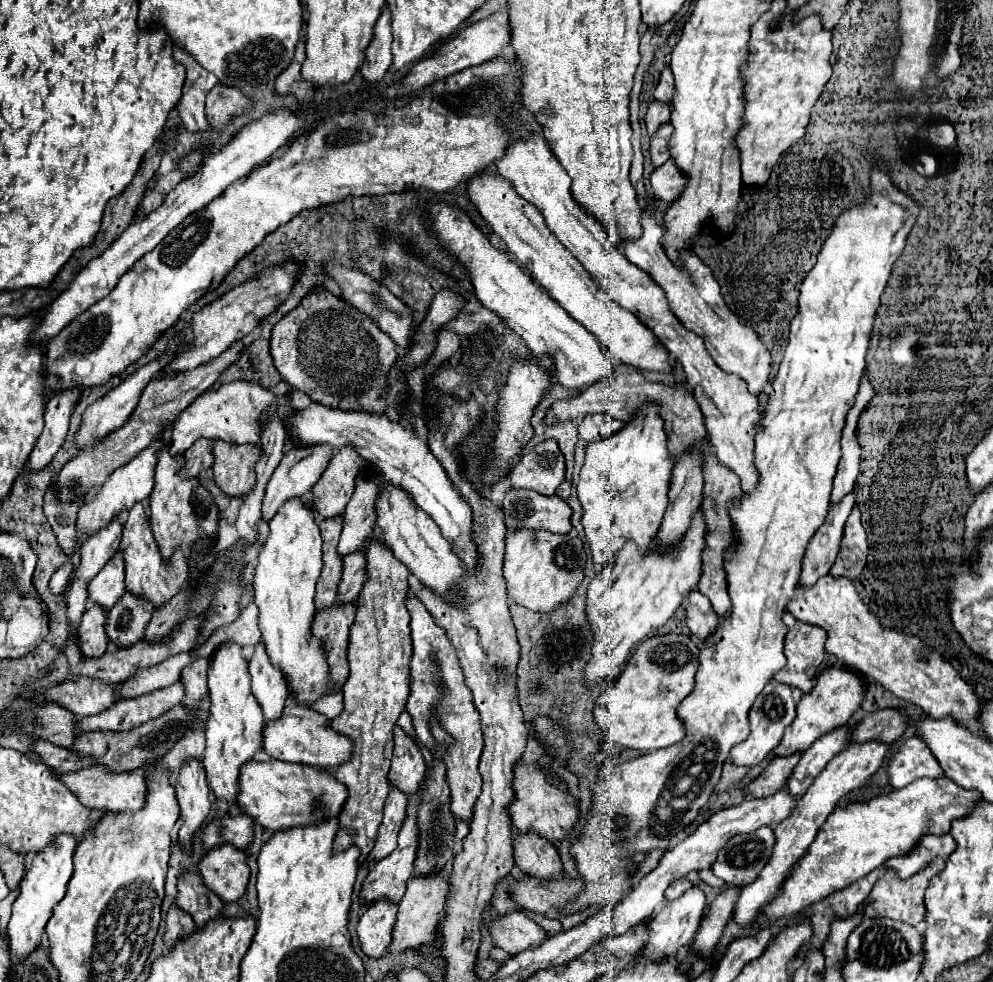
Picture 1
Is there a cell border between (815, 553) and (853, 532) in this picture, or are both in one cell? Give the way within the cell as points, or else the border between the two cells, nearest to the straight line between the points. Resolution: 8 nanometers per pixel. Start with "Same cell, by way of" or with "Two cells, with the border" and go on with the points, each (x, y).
Two cells, with the border (829, 573), (840, 549), (844, 526), (855, 505)

